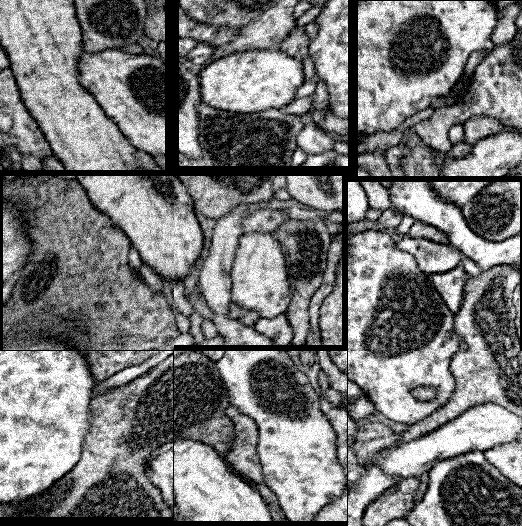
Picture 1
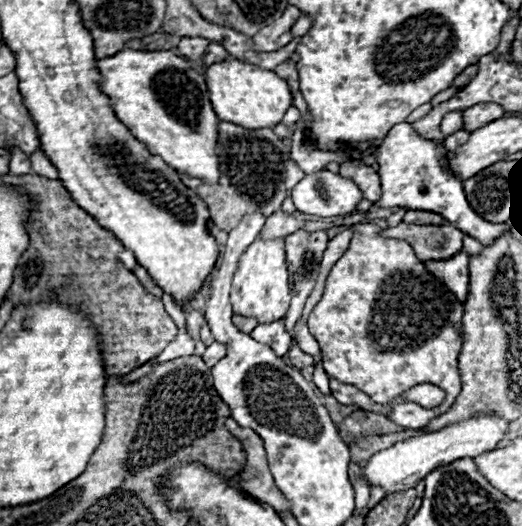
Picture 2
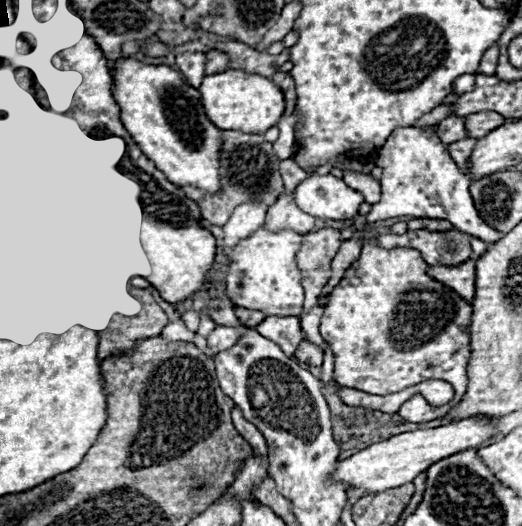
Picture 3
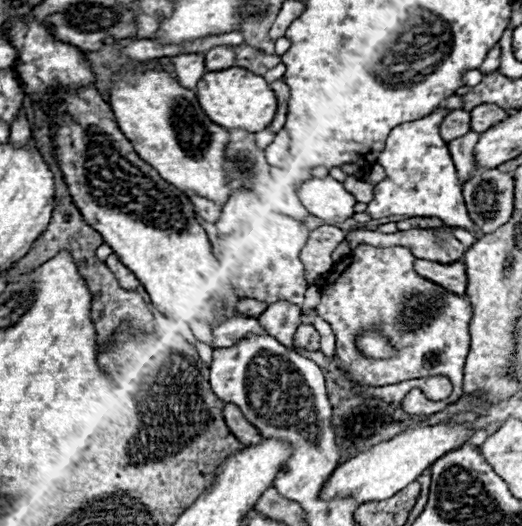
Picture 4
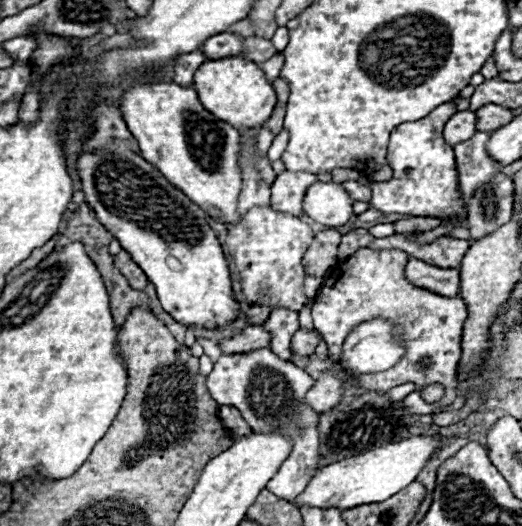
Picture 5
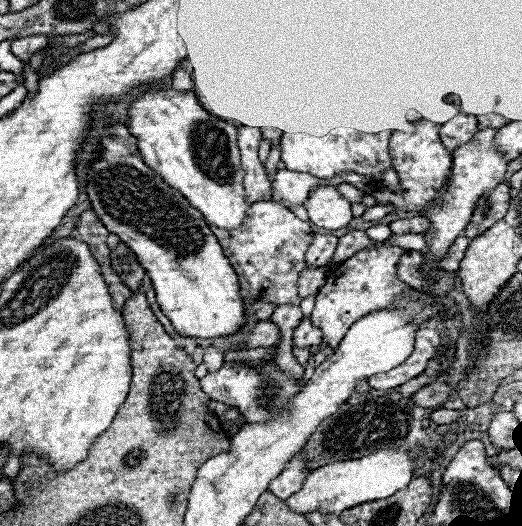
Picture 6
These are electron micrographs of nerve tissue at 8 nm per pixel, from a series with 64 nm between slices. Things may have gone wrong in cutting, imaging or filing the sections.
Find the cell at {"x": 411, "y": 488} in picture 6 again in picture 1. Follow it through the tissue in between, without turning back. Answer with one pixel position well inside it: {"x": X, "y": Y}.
{"x": 399, "y": 499}

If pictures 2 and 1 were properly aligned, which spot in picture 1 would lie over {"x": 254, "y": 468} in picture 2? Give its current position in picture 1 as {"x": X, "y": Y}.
{"x": 245, "y": 452}

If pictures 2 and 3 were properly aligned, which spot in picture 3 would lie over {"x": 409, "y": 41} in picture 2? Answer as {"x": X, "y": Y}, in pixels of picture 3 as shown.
{"x": 402, "y": 47}

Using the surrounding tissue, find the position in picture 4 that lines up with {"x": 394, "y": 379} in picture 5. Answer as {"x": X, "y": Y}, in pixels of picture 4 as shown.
{"x": 401, "y": 373}

